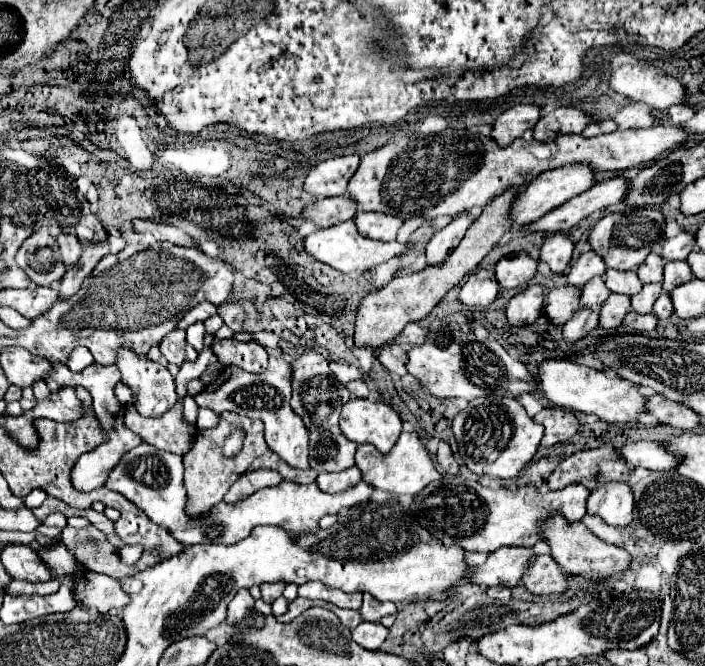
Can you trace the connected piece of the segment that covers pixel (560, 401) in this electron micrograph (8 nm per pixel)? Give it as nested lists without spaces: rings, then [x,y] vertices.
[[[545,361],[539,367],[539,385],[539,391],[553,405],[579,413],[593,413],[605,423],[637,423],[637,417],[647,411],[647,397],[637,385],[573,361]]]

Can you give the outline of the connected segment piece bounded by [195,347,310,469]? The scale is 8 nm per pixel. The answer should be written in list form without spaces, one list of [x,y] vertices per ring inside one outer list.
[[[265,347],[265,349],[269,353],[269,367],[265,373],[255,375],[255,373],[243,371],[239,367],[225,367],[219,373],[219,377],[195,397],[195,403],[199,407],[209,407],[215,413],[237,411],[251,419],[261,419],[265,423],[265,441],[267,441],[269,449],[273,449],[291,467],[308,469],[310,468],[309,451],[307,451],[309,433],[307,433],[301,417],[289,405],[289,401],[291,401],[291,363],[287,363],[283,359],[281,349],[271,349],[271,347]]]

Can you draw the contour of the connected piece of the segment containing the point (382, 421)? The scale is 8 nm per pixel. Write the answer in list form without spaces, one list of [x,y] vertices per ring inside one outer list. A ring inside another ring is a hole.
[[[353,399],[341,409],[341,431],[357,445],[371,443],[389,453],[401,435],[401,417],[385,402]]]

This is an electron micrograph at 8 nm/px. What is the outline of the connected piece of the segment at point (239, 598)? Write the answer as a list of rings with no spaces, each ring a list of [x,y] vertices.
[[[241,589],[233,601],[229,603],[229,611],[227,611],[227,623],[229,625],[239,625],[241,621],[249,621],[249,613],[253,611],[255,599],[251,597],[251,593],[247,589]]]

